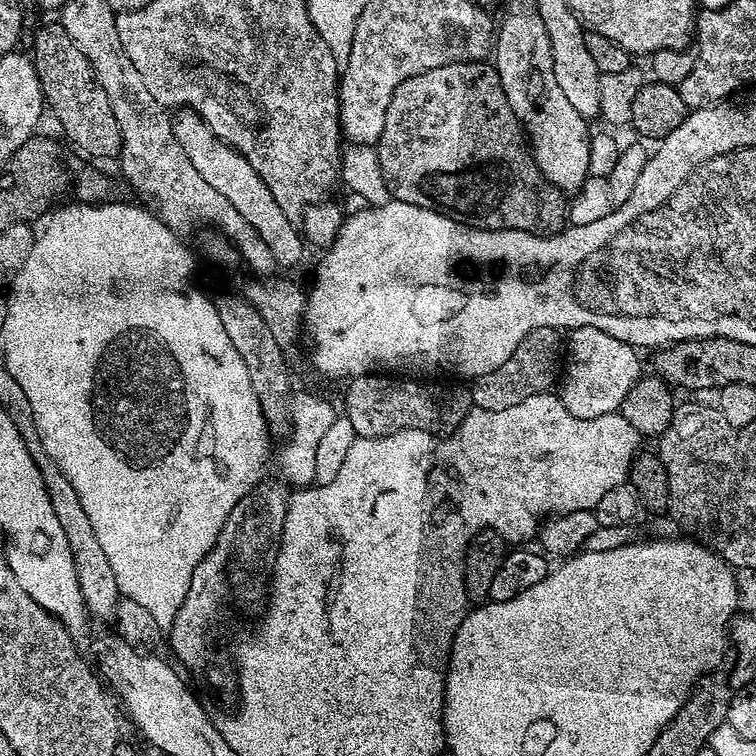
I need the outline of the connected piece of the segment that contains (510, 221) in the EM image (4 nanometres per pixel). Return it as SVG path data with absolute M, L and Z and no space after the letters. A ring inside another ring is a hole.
M461 60L406 78L394 90L390 106L386 106L386 123L374 147L393 200L434 210L472 228L522 230L535 236L550 236L565 227L569 197L538 170L524 126L514 114L491 63Z

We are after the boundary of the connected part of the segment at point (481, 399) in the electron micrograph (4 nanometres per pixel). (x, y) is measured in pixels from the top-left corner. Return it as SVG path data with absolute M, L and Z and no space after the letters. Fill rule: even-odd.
M535 328L522 342L518 342L518 350L498 370L490 370L490 374L482 374L471 381L473 407L491 411L506 410L516 406L534 394L549 391L557 383L558 373L562 368L562 336L554 328Z

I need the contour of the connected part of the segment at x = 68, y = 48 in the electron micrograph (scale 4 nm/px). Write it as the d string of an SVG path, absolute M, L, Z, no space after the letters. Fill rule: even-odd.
M56 22L38 29L30 55L44 103L56 115L65 138L88 156L119 157L120 127L114 118L114 110L110 110L110 98L92 75L92 63L78 46L74 46L66 30Z

